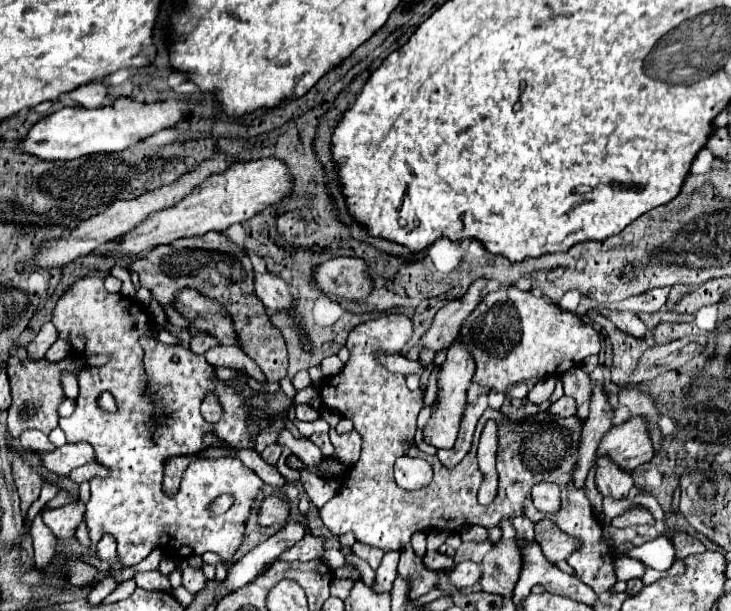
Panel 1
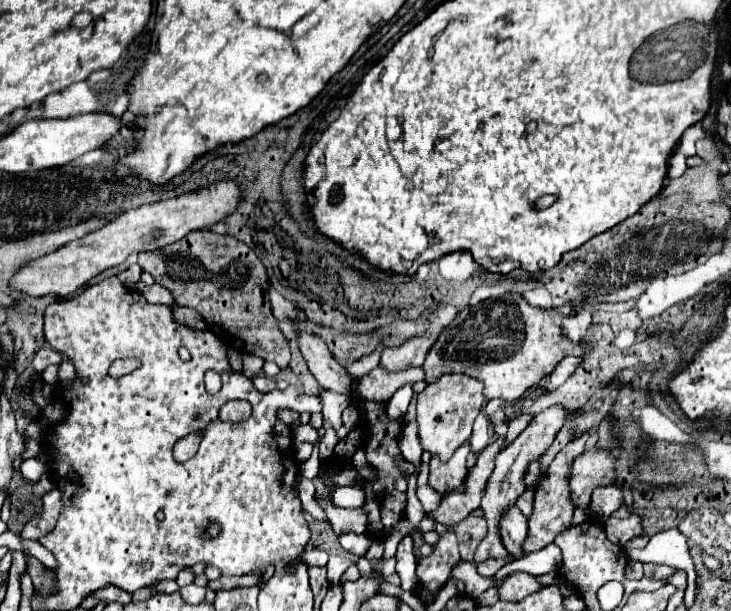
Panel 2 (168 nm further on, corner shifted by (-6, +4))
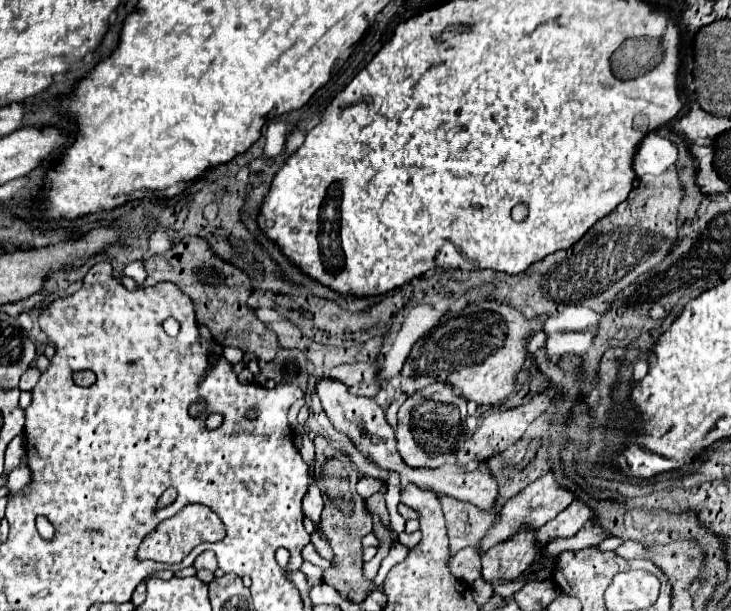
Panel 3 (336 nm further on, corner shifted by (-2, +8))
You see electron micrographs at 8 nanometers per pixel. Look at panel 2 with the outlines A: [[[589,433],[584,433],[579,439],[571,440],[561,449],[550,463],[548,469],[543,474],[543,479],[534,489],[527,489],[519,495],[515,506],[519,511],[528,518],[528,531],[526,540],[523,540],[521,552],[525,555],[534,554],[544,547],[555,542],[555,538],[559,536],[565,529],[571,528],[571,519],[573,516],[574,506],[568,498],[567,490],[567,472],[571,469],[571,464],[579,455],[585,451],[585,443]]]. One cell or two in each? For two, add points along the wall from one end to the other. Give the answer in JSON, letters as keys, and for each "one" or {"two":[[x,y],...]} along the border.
{"A":{"two":[[533,489],[533,503],[529,518]]}}

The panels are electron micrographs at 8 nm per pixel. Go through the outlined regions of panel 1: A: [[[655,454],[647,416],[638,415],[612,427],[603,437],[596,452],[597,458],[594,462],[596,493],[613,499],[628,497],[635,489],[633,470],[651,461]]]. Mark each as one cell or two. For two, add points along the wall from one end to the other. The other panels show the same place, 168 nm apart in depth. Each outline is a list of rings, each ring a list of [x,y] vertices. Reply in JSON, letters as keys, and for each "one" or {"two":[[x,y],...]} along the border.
{"A":{"two":[[597,456],[607,453],[621,467],[632,470]]}}

